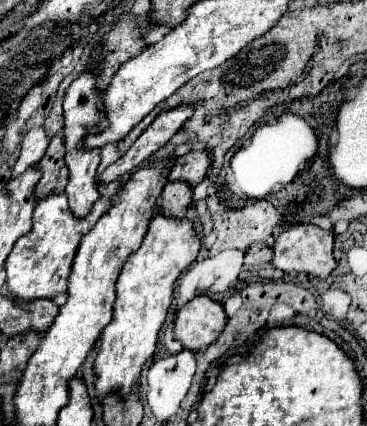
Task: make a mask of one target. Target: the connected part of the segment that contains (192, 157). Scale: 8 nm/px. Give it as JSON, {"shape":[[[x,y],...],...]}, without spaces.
{"shape":[[[207,149],[189,151],[189,153],[175,159],[175,163],[169,171],[169,181],[181,181],[183,179],[191,185],[197,185],[205,177],[209,165],[211,165],[211,153]]]}

